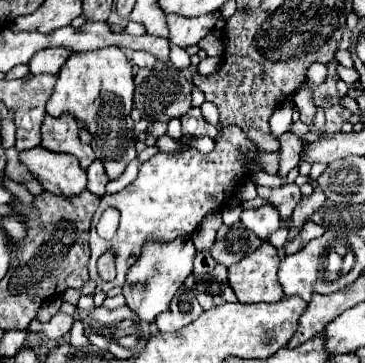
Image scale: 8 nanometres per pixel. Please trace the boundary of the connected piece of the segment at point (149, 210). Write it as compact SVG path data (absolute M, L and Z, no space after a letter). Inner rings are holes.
M220 127L218 131L220 131L220 137L216 141L214 151L210 151L210 153L200 153L196 149L184 149L184 151L176 151L176 153L160 151L152 159L142 163L138 179L132 181L124 191L114 193L114 195L104 195L100 199L100 207L94 213L92 227L90 227L92 257L88 263L88 271L90 271L90 279L96 281L96 285L102 291L110 291L112 287L124 285L126 273L140 257L144 243L148 243L148 241L170 243L178 237L190 237L192 231L204 219L204 215L222 209L224 203L232 197L236 181L244 175L244 169L246 169L244 153L246 151L256 151L264 165L264 171L270 175L276 175L278 153L258 151L256 145L250 143L246 139L246 135L236 127ZM226 155L238 155L238 157L226 157ZM108 207L114 207L120 211L120 225L118 225L116 235L110 241L100 239L96 233L96 223ZM106 251L114 253L114 257L116 257L116 279L110 283L102 281L96 271L96 261Z

